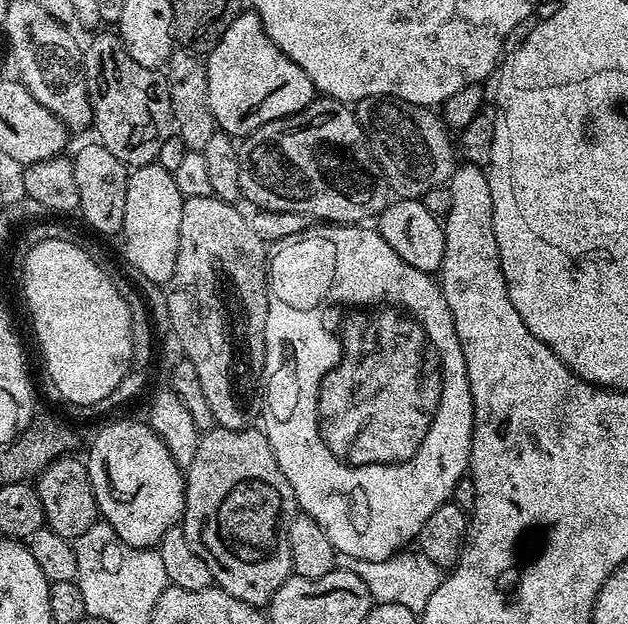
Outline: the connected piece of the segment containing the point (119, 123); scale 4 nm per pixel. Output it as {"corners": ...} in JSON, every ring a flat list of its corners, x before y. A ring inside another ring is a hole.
{"corners":[[113,31,98,36,90,45,85,45,81,53,82,73,86,76,86,89,90,95,92,106,93,131,98,131,97,143,103,144,120,162,131,169,142,168,146,164,153,164,160,154,160,146,168,142,168,138,175,131,174,111,172,110,172,98,168,90,168,82,165,75,159,69,140,66,132,54,122,44,122,37]]}

